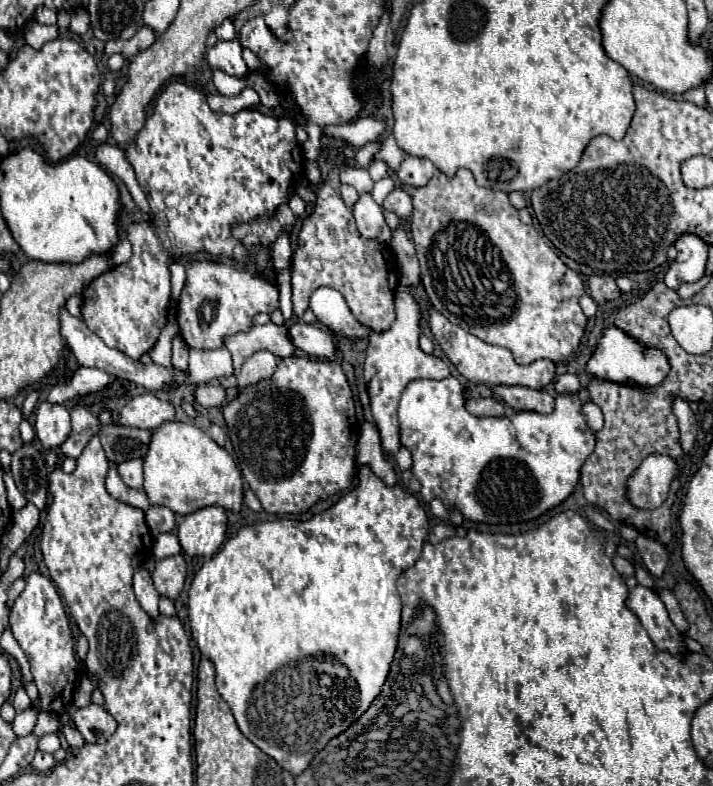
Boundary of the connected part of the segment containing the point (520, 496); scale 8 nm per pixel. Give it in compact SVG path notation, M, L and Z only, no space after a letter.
M454 376L444 380L410 382L398 408L400 444L412 454L412 472L422 484L422 502L430 504L434 498L440 498L448 510L458 508L466 520L484 524L530 522L562 504L574 492L582 464L594 452L594 432L582 416L582 402L578 394L558 394L554 400L556 406L550 414L516 412L510 418L486 418L466 412L464 388Z

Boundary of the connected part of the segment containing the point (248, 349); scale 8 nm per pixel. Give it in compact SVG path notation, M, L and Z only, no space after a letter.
M268 322L264 326L254 326L250 332L240 332L230 338L224 338L224 346L232 352L234 358L234 374L240 372L240 366L258 350L268 350L278 358L288 358L296 352L290 336L288 326L278 326Z

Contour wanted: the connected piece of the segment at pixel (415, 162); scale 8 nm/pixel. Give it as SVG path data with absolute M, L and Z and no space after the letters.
M406 156L400 164L398 170L398 178L408 184L408 186L424 186L432 174L434 174L436 166L428 160L428 158L416 158L416 156Z

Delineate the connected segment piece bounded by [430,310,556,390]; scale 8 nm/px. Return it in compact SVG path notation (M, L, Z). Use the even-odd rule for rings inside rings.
M430 310L430 328L432 334L436 338L436 342L440 344L440 348L444 350L444 354L448 356L448 360L456 366L456 370L468 378L470 382L478 382L478 384L488 384L488 386L498 386L498 384L506 384L506 386L526 386L526 388L534 388L534 390L542 390L544 386L548 386L554 376L556 376L556 366L550 360L536 360L532 364L526 366L518 366L512 358L512 352L500 346L492 346L482 342L480 338L472 336L470 332L462 330L460 326L452 324L450 320L446 320L440 312Z

